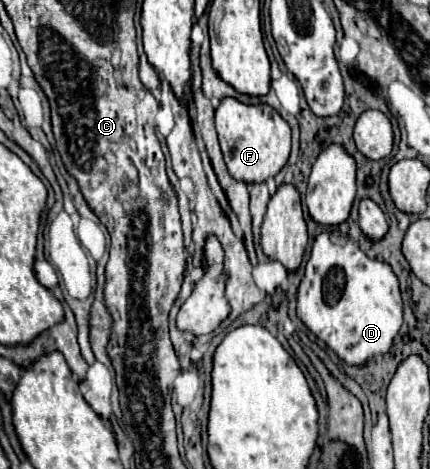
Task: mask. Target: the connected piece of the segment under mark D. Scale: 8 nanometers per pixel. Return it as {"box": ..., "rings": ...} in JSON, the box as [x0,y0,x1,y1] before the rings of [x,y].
{"box":[296,231,402,365],"rings":[[[324,231],[314,239],[304,277],[298,285],[296,313],[342,361],[364,365],[370,357],[388,353],[392,339],[400,331],[402,297],[398,277],[386,261],[370,259],[348,235]]]}

